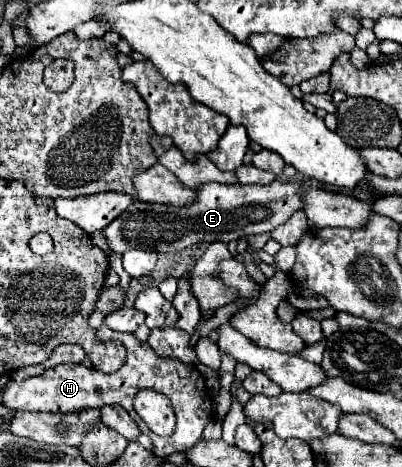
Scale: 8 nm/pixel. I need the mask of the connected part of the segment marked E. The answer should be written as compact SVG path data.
M317 180L305 182L271 182L267 186L241 186L241 184L217 184L207 182L199 186L195 192L195 204L187 204L187 208L175 208L169 204L147 204L135 200L123 216L115 218L107 228L103 228L103 236L107 238L109 248L115 254L123 254L131 248L143 248L157 254L179 254L195 244L211 244L211 242L231 242L247 234L263 234L271 232L279 224L283 224L293 212L303 208L301 198L297 196L299 186L323 186Z

